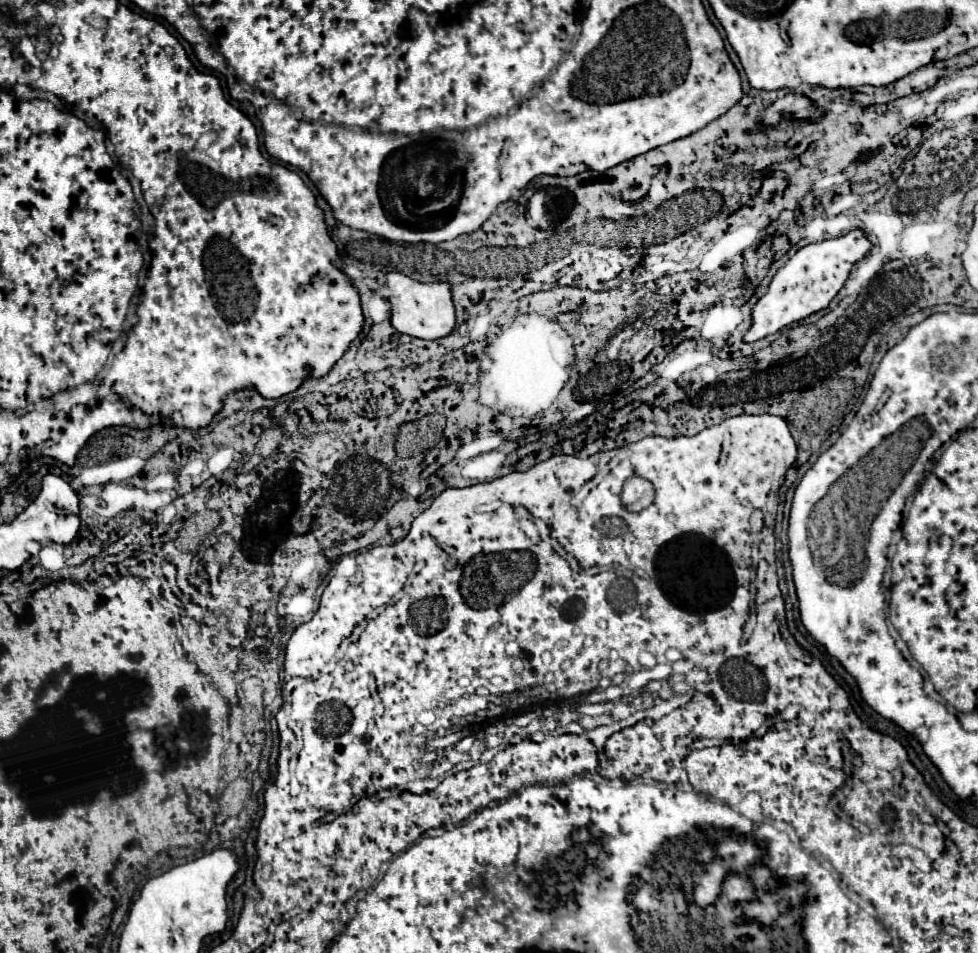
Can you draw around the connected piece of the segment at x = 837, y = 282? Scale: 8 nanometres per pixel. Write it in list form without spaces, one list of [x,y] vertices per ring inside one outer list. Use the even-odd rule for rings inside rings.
[[[855,228],[839,238],[815,242],[797,250],[797,254],[773,276],[767,294],[753,306],[753,326],[745,334],[745,342],[761,340],[769,334],[779,332],[781,328],[801,322],[807,316],[821,312],[829,306],[829,302],[843,288],[849,278],[851,268],[873,248],[871,240],[863,230]]]

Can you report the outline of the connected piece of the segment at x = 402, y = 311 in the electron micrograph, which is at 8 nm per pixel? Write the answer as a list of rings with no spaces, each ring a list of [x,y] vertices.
[[[391,272],[387,274],[387,286],[391,292],[391,324],[397,332],[425,340],[435,340],[451,334],[451,330],[455,328],[455,308],[451,302],[449,286],[445,282],[421,284],[401,272]]]

